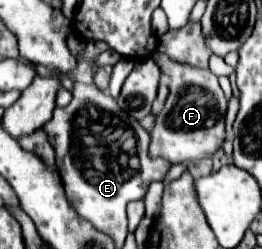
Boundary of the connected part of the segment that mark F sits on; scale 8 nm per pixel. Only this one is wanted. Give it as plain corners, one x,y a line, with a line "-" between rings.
155,51
153,59
159,65
161,73
169,77
169,97
155,117
149,157
161,157
169,163
189,163
205,155
213,155
225,141
223,119
227,111
227,101
217,83
217,77
209,69
197,69
171,61
171,57
161,51

